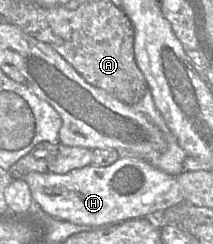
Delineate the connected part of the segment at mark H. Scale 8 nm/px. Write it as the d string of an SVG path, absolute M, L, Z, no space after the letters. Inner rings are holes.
M119 157L107 167L91 164L66 174L30 172L19 180L28 185L34 204L44 214L76 225L102 227L145 218L154 212L164 211L184 202L174 176L138 157Z

